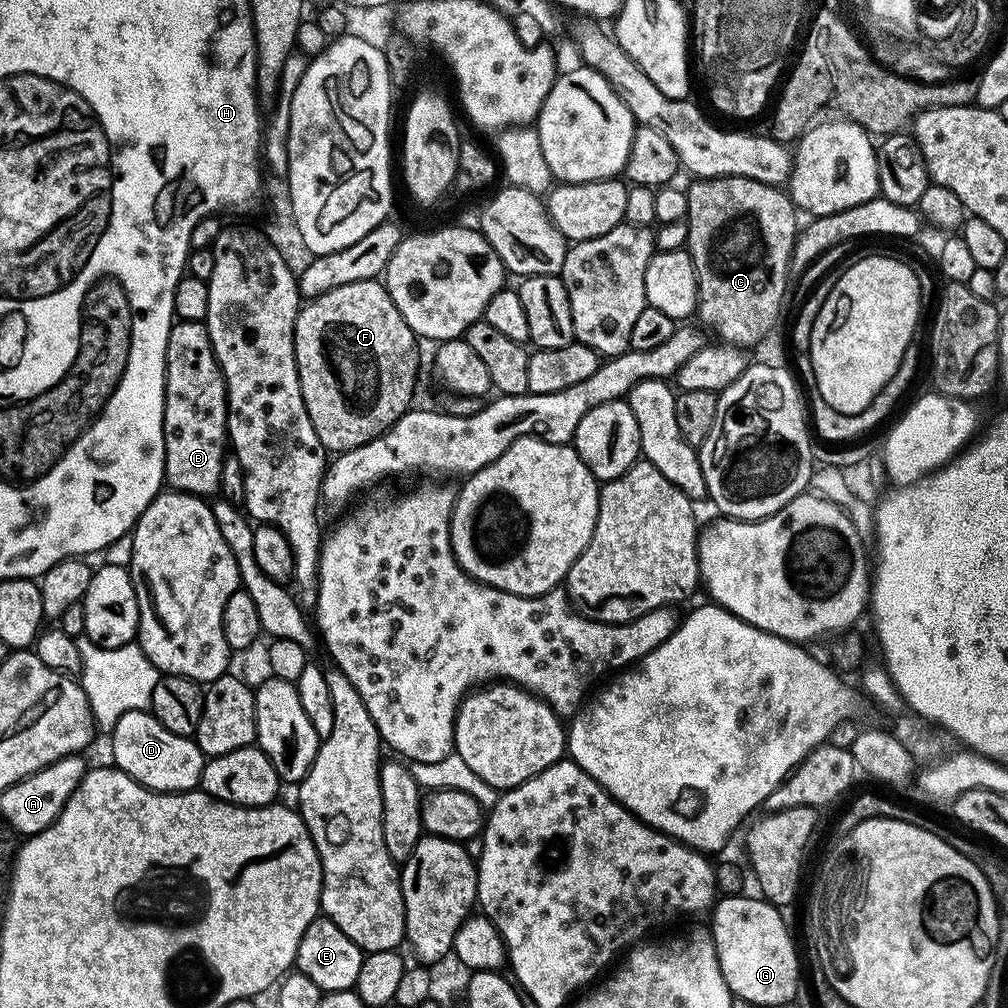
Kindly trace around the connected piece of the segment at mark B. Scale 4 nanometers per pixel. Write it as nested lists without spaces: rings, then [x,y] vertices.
[[[180,320],[173,323],[168,335],[168,345],[166,346],[166,362],[164,363],[164,479],[169,489],[178,492],[189,492],[192,496],[201,498],[212,498],[220,492],[220,479],[222,478],[222,466],[226,449],[229,447],[228,438],[228,395],[224,385],[224,375],[220,372],[220,367],[216,361],[216,355],[210,342],[210,334],[203,323],[198,320]]]

